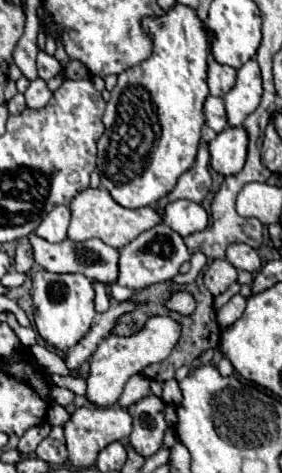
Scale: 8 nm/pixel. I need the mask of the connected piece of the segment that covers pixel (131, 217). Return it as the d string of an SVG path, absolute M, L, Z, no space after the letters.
M87 188L87 190L79 192L73 198L73 202L69 204L69 210L71 210L71 226L69 226L67 236L71 240L83 242L83 240L89 240L89 238L99 238L99 240L103 240L105 244L109 244L117 250L123 248L125 244L129 244L141 232L161 224L161 216L151 206L135 208L135 210L123 208L121 204L117 204L111 198L111 194L105 188Z

